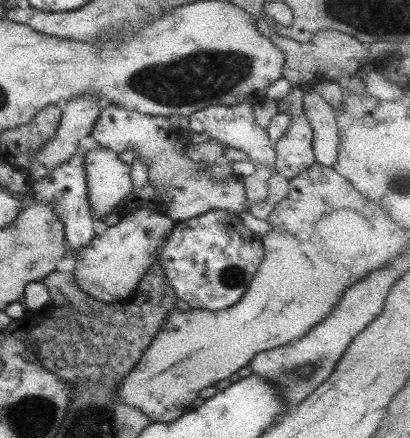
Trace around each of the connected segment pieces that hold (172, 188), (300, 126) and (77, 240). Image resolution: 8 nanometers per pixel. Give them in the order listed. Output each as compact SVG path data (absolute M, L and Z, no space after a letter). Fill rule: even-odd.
M106 104L88 135L102 148L108 148L115 154L120 154L122 150L133 150L135 159L142 160L147 166L148 184L160 198L162 210L158 212L172 221L187 220L210 210L226 210L237 216L250 207L241 179L231 174L213 180L203 170L205 162L187 160L182 153L185 144L179 141L179 133L171 127L167 117L146 115L125 107Z
M303 114L291 116L287 128L274 143L274 172L286 179L293 178L315 163L311 148L312 128Z
M78 148L70 159L59 163L54 169L50 170L38 182L31 183L30 199L36 202L48 202L52 204L54 213L58 221L63 225L64 239L69 242L71 247L71 256L82 246L85 246L95 235L93 233L93 220L90 214L90 205L88 204L88 190L84 173L85 154L89 152Z

